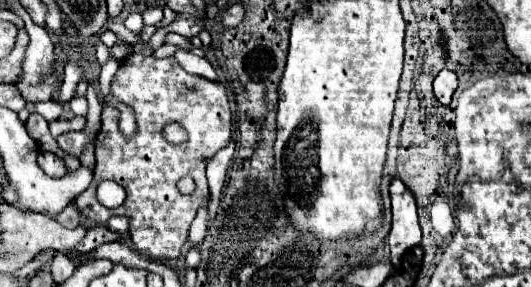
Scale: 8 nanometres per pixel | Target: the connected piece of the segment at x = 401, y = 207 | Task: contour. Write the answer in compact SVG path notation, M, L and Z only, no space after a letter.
M393 178L389 192L391 192L391 208L393 208L393 226L387 242L391 248L391 264L393 268L399 268L401 256L407 250L419 246L421 228L417 222L415 198L399 178Z

